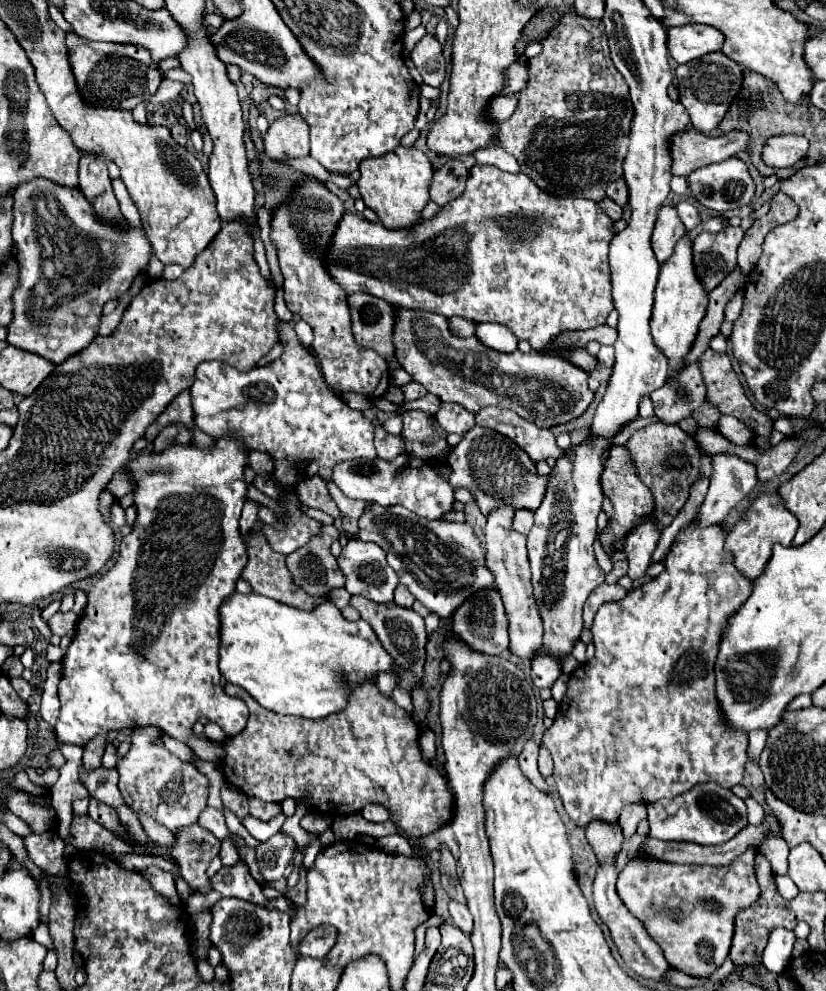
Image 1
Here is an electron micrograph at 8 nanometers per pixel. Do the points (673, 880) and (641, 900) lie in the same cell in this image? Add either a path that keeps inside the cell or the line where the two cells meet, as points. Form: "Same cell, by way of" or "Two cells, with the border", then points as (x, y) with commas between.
Same cell, by way of (648, 892)

